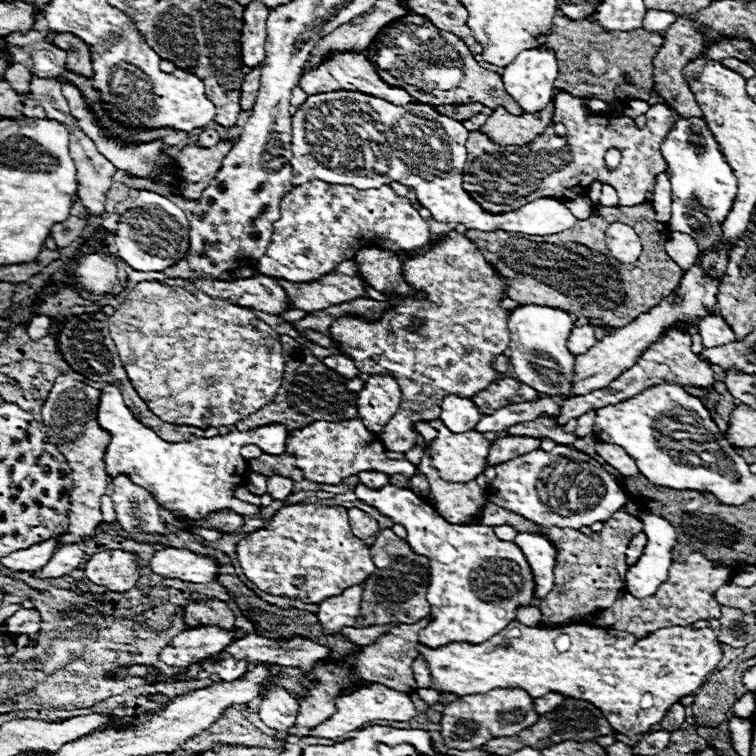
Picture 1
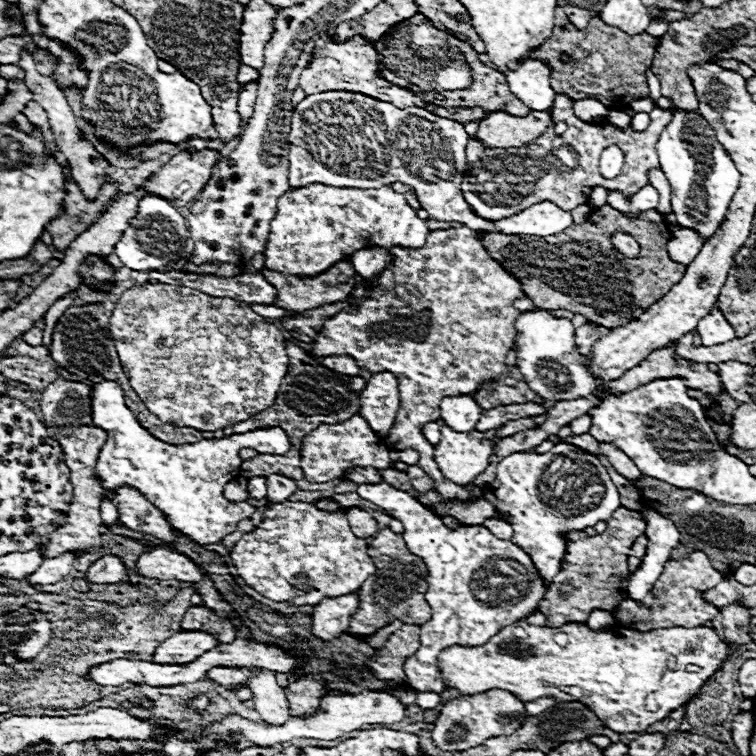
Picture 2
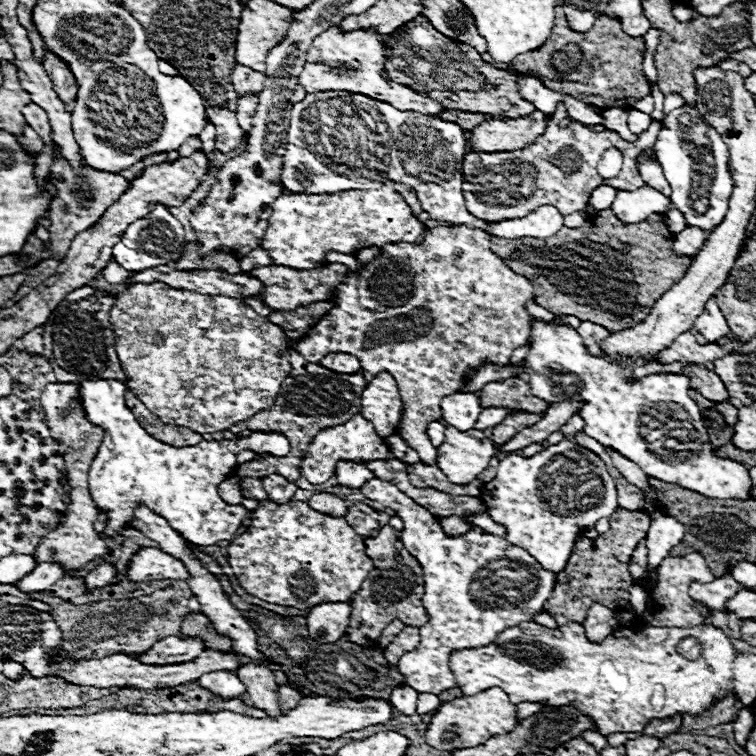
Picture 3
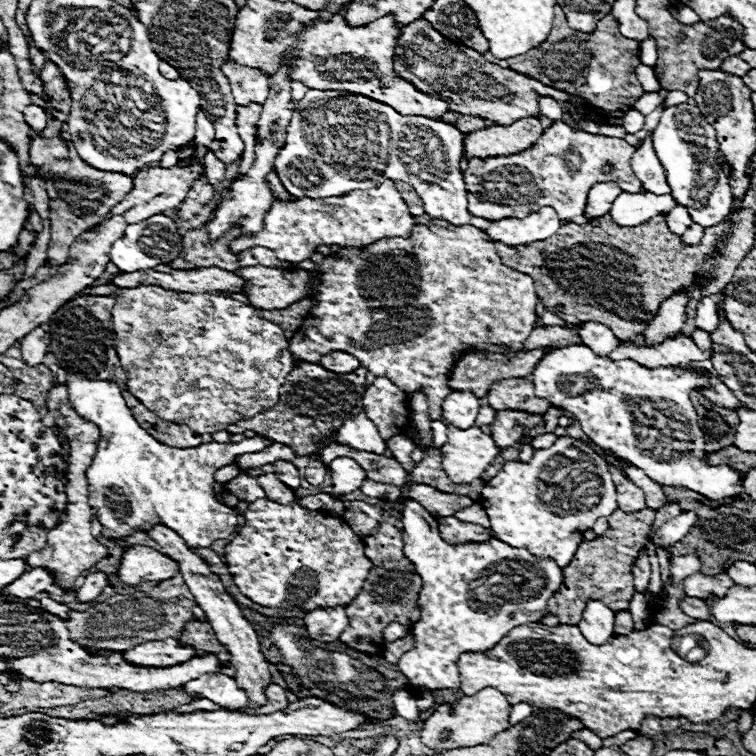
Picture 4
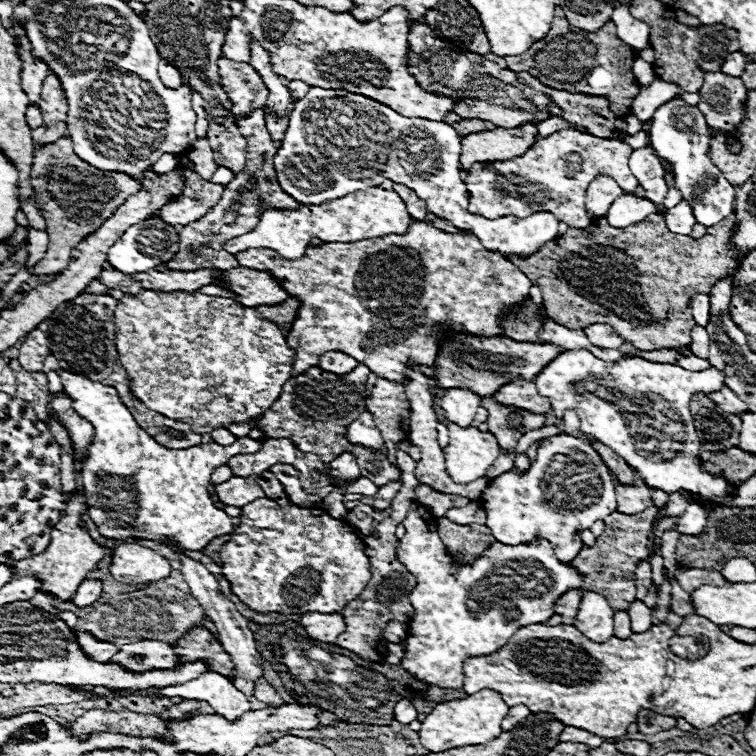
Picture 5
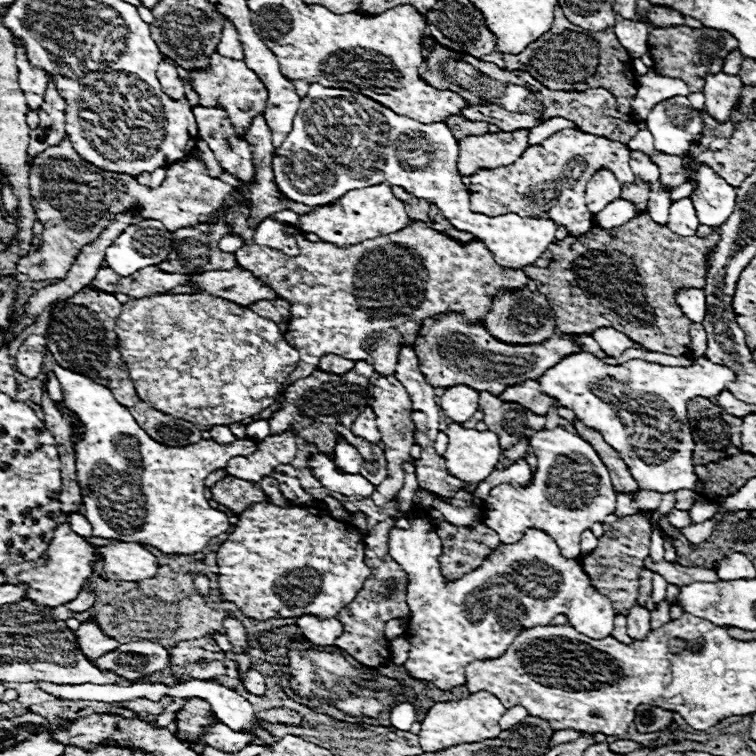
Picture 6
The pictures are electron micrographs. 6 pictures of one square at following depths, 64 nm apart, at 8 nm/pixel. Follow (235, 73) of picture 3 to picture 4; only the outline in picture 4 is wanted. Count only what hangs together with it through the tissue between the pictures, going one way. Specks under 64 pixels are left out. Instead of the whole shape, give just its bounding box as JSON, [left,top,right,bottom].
[224,62,268,104]

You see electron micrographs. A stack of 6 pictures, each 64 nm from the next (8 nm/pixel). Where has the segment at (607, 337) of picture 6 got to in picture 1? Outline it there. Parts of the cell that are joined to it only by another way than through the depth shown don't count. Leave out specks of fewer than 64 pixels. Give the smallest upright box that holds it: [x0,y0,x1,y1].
[568,326,596,354]

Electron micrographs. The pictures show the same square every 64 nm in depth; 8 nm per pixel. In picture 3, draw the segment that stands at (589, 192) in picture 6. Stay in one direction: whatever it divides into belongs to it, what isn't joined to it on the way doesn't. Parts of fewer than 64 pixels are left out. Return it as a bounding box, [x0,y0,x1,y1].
[588,186,616,210]

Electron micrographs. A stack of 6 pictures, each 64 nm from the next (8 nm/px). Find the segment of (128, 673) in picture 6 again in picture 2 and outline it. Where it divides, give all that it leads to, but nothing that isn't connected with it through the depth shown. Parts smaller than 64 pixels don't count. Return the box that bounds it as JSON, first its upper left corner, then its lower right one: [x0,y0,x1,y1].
[154,630,220,664]

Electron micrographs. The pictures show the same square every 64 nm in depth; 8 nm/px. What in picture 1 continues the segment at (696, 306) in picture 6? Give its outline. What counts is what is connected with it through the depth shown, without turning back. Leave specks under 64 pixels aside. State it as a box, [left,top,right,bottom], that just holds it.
[698,314,734,348]

